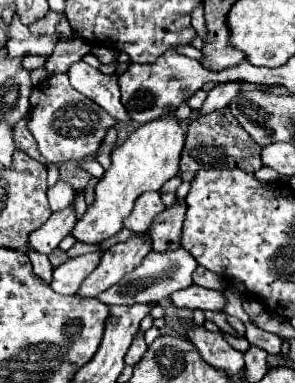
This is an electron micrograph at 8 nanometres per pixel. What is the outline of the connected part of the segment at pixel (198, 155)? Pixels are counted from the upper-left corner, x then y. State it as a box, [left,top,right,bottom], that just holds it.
[181,108,263,172]

